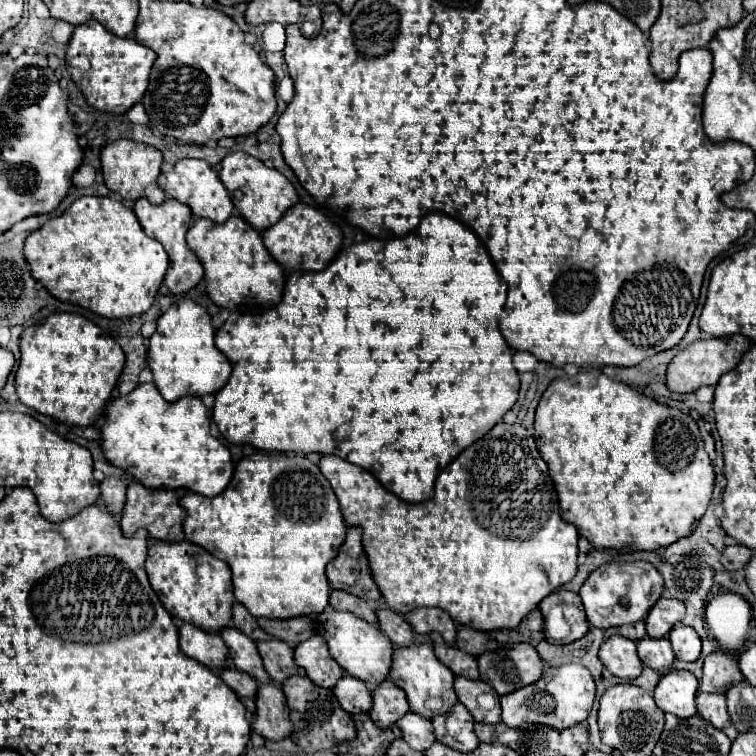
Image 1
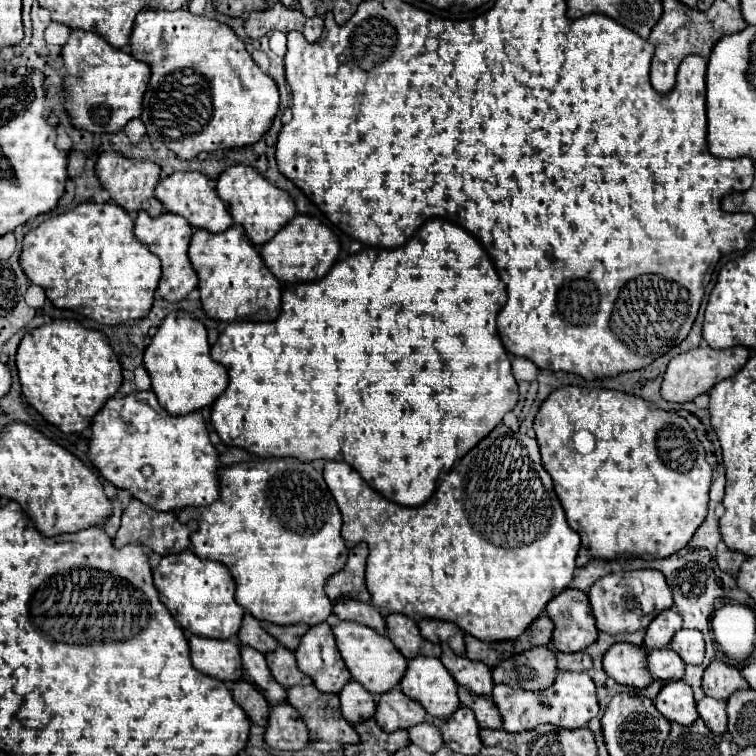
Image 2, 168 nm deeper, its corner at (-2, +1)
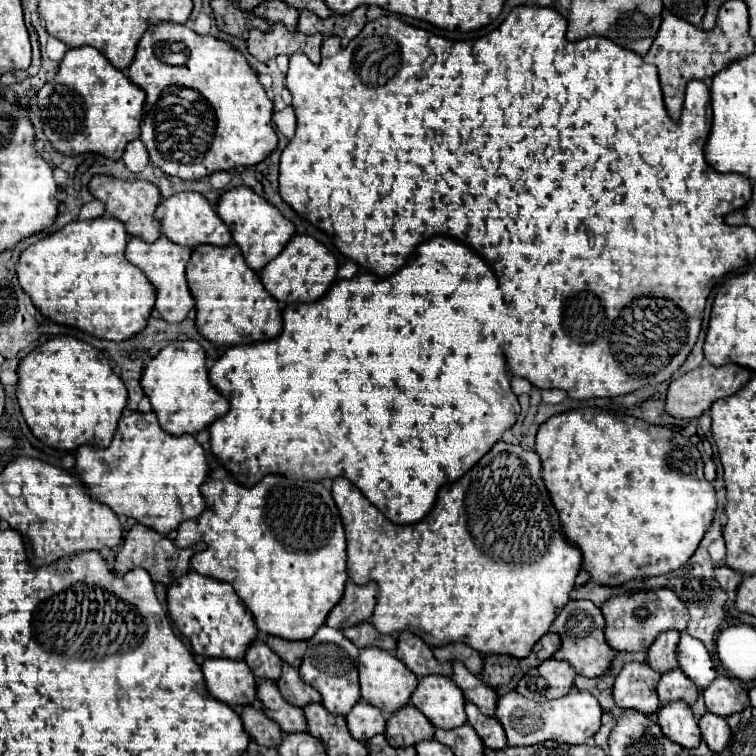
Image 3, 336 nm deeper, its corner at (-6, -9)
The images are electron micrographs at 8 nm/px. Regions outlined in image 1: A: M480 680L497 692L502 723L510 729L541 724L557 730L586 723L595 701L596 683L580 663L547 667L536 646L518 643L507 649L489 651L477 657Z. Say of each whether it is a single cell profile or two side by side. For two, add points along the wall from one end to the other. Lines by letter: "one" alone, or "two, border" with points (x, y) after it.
A: two, border (546, 666), (536, 681), (499, 697)

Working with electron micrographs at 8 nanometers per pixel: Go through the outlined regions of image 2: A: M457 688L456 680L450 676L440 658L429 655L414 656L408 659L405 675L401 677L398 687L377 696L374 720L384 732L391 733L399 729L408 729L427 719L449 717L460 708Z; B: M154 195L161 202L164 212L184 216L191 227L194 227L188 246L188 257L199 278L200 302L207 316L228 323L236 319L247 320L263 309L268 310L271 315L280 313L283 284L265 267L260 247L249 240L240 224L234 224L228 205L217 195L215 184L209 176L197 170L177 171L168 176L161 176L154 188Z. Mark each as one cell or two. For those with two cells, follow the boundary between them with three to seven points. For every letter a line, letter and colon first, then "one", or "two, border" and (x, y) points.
A: two, border (398, 686), (406, 695), (422, 706), (427, 718)
B: two, border (233, 224), (220, 232), (210, 231), (202, 227), (194, 229)

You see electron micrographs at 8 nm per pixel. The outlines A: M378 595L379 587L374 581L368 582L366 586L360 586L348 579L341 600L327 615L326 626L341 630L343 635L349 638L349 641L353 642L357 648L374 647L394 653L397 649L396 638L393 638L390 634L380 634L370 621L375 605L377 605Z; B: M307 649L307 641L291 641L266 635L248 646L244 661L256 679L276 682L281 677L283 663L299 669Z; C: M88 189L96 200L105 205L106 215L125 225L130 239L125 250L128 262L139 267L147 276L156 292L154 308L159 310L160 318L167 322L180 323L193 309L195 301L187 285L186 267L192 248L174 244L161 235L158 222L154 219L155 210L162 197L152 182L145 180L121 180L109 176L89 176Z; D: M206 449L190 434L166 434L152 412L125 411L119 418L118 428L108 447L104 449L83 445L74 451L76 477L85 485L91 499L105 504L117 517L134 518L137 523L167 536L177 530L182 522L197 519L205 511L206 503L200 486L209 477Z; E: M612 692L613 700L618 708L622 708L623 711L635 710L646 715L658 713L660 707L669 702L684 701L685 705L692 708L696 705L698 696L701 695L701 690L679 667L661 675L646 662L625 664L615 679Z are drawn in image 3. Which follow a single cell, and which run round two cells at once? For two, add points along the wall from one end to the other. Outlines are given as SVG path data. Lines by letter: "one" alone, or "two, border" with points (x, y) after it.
A: two, border (369, 621), (366, 620), (352, 626), (347, 626), (342, 631)
B: two, border (263, 638), (273, 650), (283, 662)
C: two, border (161, 236), (151, 242), (147, 242), (137, 236), (130, 237)
D: one
E: two, border (661, 675), (655, 688), (661, 705)

